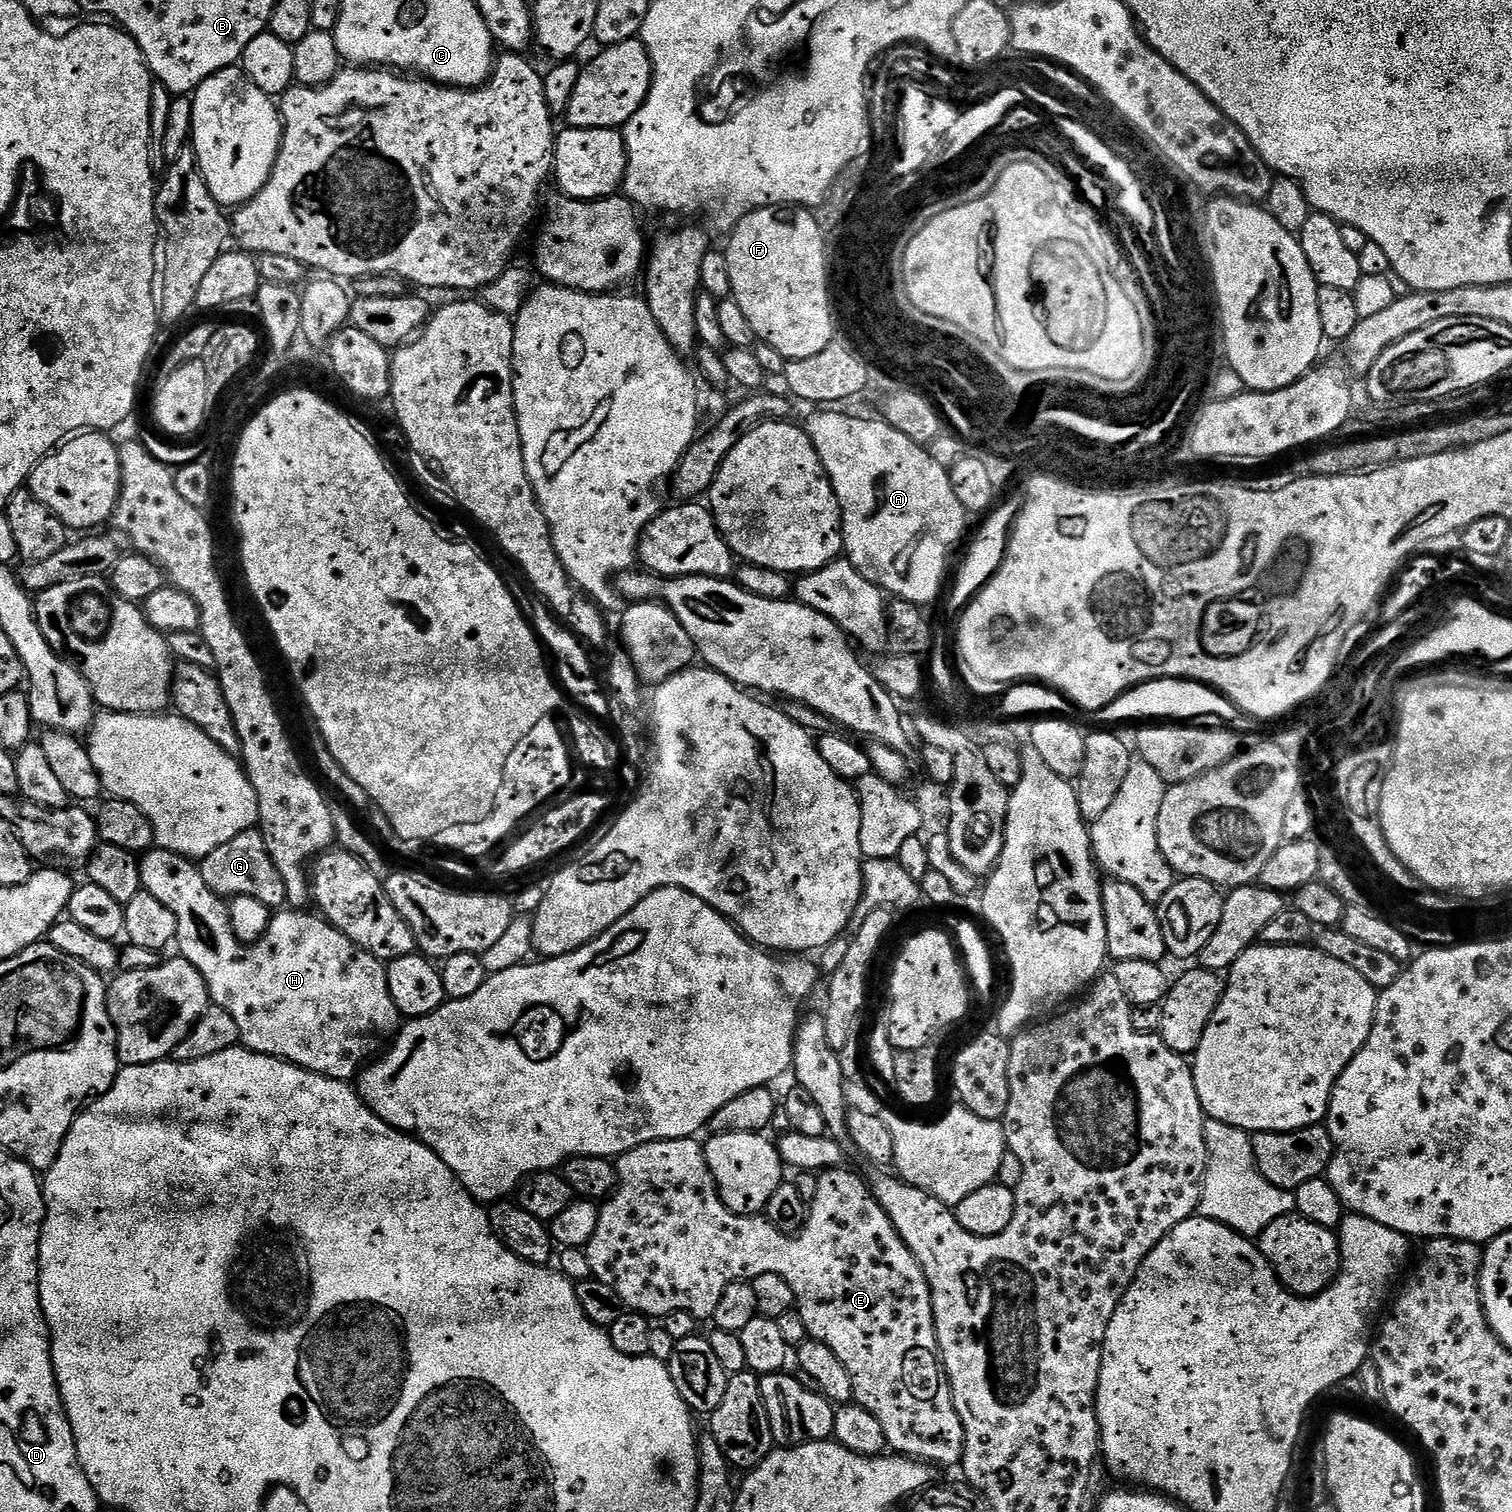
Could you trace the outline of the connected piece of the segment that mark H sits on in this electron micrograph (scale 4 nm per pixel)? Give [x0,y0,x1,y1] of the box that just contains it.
[139,846,402,1082]

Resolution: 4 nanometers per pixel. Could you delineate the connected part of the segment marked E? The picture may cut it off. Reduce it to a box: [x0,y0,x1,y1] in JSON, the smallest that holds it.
[586,1138,964,1466]

